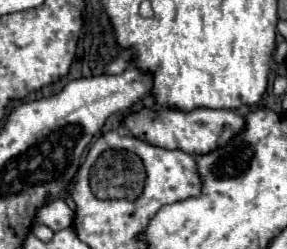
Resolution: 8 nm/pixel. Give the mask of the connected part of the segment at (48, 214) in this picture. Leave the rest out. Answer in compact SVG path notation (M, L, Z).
M55 198L48 205L44 205L42 209L38 209L38 221L34 221L34 223L42 223L42 225L48 225L52 231L58 231L58 229L70 227L72 221L74 221L74 213L65 200Z

